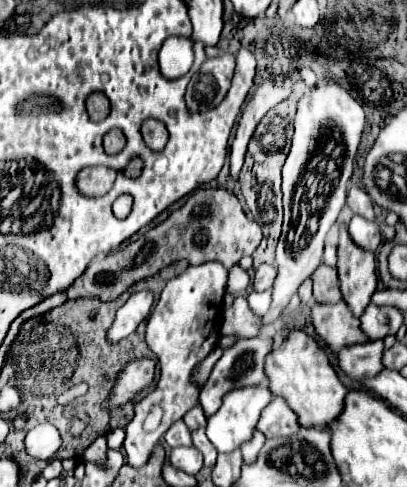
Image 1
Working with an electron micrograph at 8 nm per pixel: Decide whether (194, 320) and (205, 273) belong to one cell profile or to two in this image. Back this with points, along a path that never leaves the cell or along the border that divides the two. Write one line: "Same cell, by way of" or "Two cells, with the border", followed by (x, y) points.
Same cell, by way of (195, 297)

